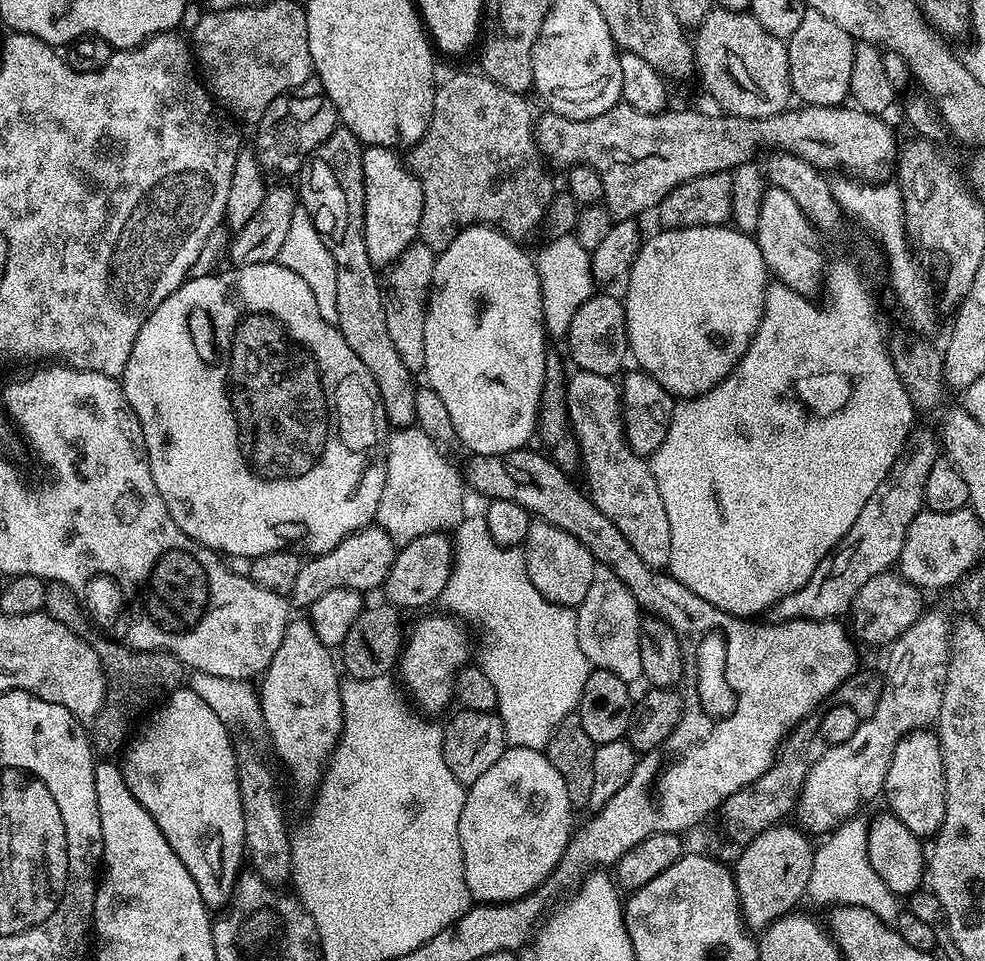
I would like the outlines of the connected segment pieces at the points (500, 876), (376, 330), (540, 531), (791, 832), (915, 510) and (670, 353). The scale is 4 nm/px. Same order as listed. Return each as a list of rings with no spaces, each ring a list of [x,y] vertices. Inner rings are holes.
[[[505,747],[504,753],[473,784],[467,785],[465,805],[458,822],[458,838],[462,846],[462,862],[466,886],[473,901],[482,904],[508,904],[529,896],[540,887],[558,866],[562,854],[572,839],[572,796],[568,784],[555,763],[547,760],[538,748]]]
[[[338,126],[308,156],[308,161],[298,173],[298,200],[310,214],[314,230],[326,242],[330,258],[334,258],[334,270],[338,273],[338,322],[346,346],[358,354],[362,366],[370,370],[378,386],[379,400],[393,429],[410,428],[416,423],[415,394],[418,387],[414,374],[406,370],[398,350],[386,330],[386,310],[384,309],[385,293],[382,291],[382,280],[378,270],[366,254],[366,234],[364,233],[364,171],[362,158],[364,148],[360,139],[349,128]]]
[[[537,519],[532,523],[522,551],[526,571],[538,594],[563,608],[575,609],[579,606],[586,598],[586,590],[590,590],[590,586],[598,578],[598,565],[590,550],[586,550],[586,546],[582,546],[582,542],[574,538],[574,534],[566,534],[566,530],[547,524],[545,520]]]
[[[781,822],[775,827],[766,829],[754,839],[739,849],[740,857],[734,863],[734,875],[736,877],[736,893],[740,896],[740,911],[744,917],[744,923],[749,929],[763,930],[769,924],[773,924],[780,916],[787,916],[797,907],[801,899],[805,899],[808,883],[810,882],[810,870],[812,869],[813,841],[808,841],[799,827],[791,828],[788,822]]]
[[[913,431],[904,451],[900,453],[900,458],[894,462],[894,466],[888,471],[883,482],[874,490],[874,494],[870,494],[868,501],[862,504],[862,514],[858,514],[858,518],[854,518],[854,526],[850,526],[848,533],[836,543],[831,554],[820,563],[818,570],[814,570],[814,574],[810,578],[810,582],[806,582],[806,586],[786,594],[786,598],[782,598],[771,608],[771,619],[783,622],[785,620],[830,620],[843,617],[843,612],[847,608],[853,607],[862,586],[866,586],[866,582],[870,582],[870,578],[889,571],[899,561],[910,522],[914,522],[914,518],[924,508],[926,478],[930,478],[930,470],[934,466],[934,462],[941,459],[941,456],[942,449],[935,431]]]
[[[732,226],[656,230],[656,233],[649,240],[647,237],[636,251],[636,256],[632,260],[632,266],[628,269],[626,277],[628,293],[622,296],[624,313],[626,314],[626,326],[628,327],[628,350],[631,359],[633,361],[636,359],[635,367],[639,371],[653,376],[674,398],[687,398],[706,394],[711,388],[721,384],[736,369],[736,364],[744,357],[746,350],[752,345],[752,339],[758,330],[760,319],[764,313],[764,293],[769,280],[770,273],[764,264],[762,250],[758,250],[755,239],[749,233],[737,232],[735,227]]]

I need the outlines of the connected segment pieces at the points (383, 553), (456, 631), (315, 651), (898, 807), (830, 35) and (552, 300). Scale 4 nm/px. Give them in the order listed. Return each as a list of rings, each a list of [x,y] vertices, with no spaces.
[[[379,526],[359,528],[357,532],[351,532],[334,550],[330,550],[327,556],[314,556],[305,559],[300,565],[298,579],[294,582],[290,593],[290,604],[293,609],[311,609],[322,594],[330,594],[330,590],[349,588],[361,594],[369,594],[381,587],[390,574],[390,566],[394,562],[398,545]]]
[[[432,614],[421,615],[424,617],[413,626],[412,632],[410,628],[407,633],[398,661],[398,680],[410,700],[412,695],[411,703],[417,709],[440,712],[448,703],[453,703],[456,674],[465,667],[468,644],[464,641],[465,625],[457,617],[451,614],[428,615]]]
[[[296,618],[289,619],[286,634],[282,638],[282,646],[278,646],[278,654],[274,654],[270,666],[262,673],[262,679],[259,681],[261,684],[258,684],[260,720],[268,731],[273,746],[276,747],[276,756],[288,767],[293,782],[298,787],[309,790],[315,789],[324,779],[325,767],[331,760],[332,752],[344,729],[344,711],[340,693],[342,676],[338,671],[337,661],[336,664],[332,661],[332,655],[330,649],[318,638],[318,634],[314,634],[311,619],[304,618],[301,624]]]
[[[921,730],[906,734],[894,746],[894,754],[890,758],[890,766],[884,779],[883,799],[888,799],[887,807],[892,815],[898,817],[902,826],[921,838],[935,837],[940,831],[946,814],[946,774],[944,773],[944,755],[940,749],[940,738],[935,731]]]
[[[805,10],[798,30],[786,42],[790,62],[790,82],[793,97],[801,105],[814,108],[834,108],[849,99],[852,51],[857,41],[842,26],[830,22],[826,14]]]
[[[568,233],[549,239],[549,243],[536,254],[536,273],[542,291],[542,310],[545,333],[551,341],[563,341],[569,332],[577,308],[589,299],[596,290],[592,276],[591,253],[578,242],[575,235]]]

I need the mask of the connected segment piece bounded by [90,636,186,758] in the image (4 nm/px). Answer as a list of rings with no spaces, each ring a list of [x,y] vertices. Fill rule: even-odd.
[[[91,637],[90,643],[94,654],[104,667],[104,681],[108,689],[104,695],[104,705],[94,721],[94,748],[101,757],[112,758],[116,751],[119,753],[125,747],[130,733],[133,731],[132,723],[147,710],[148,707],[159,705],[169,694],[181,687],[180,680],[186,675],[180,661],[171,656],[169,652],[139,652],[137,648],[127,643],[115,644],[112,640],[103,640],[102,637]]]

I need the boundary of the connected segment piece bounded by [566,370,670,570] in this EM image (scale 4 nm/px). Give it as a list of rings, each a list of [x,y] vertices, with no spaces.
[[[579,370],[573,371],[566,380],[566,406],[568,407],[568,422],[572,429],[576,443],[580,445],[580,459],[582,472],[588,479],[586,495],[589,500],[598,506],[614,526],[630,542],[634,554],[646,562],[646,566],[657,570],[668,567],[670,558],[670,518],[666,518],[666,506],[662,506],[662,494],[658,494],[658,486],[652,477],[652,469],[649,461],[642,456],[635,456],[628,449],[628,443],[624,440],[624,414],[620,411],[620,390],[617,381],[610,376],[602,374],[590,374]]]

